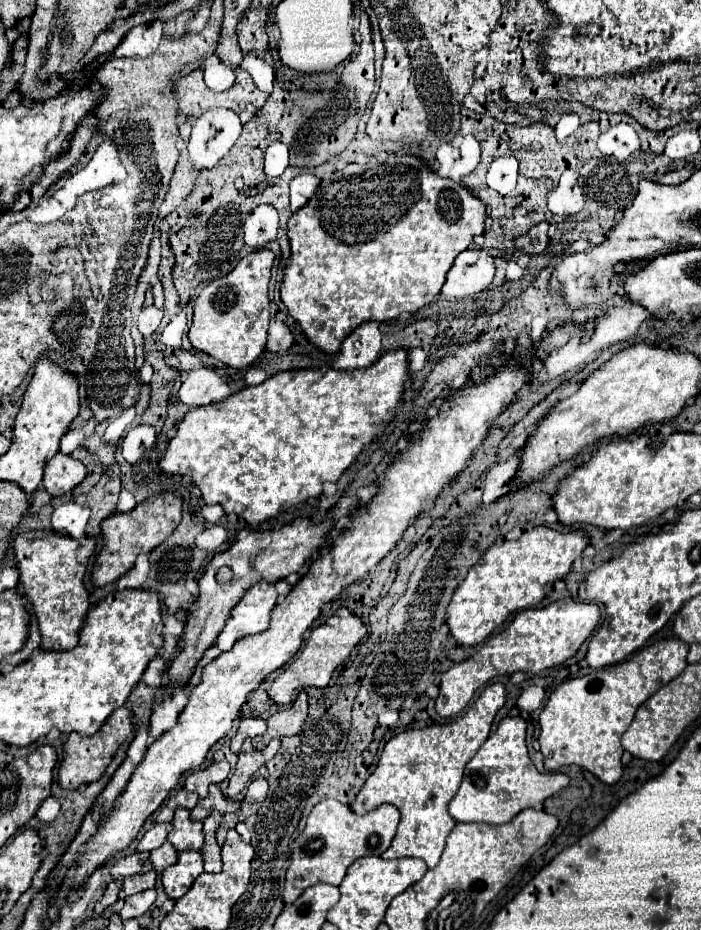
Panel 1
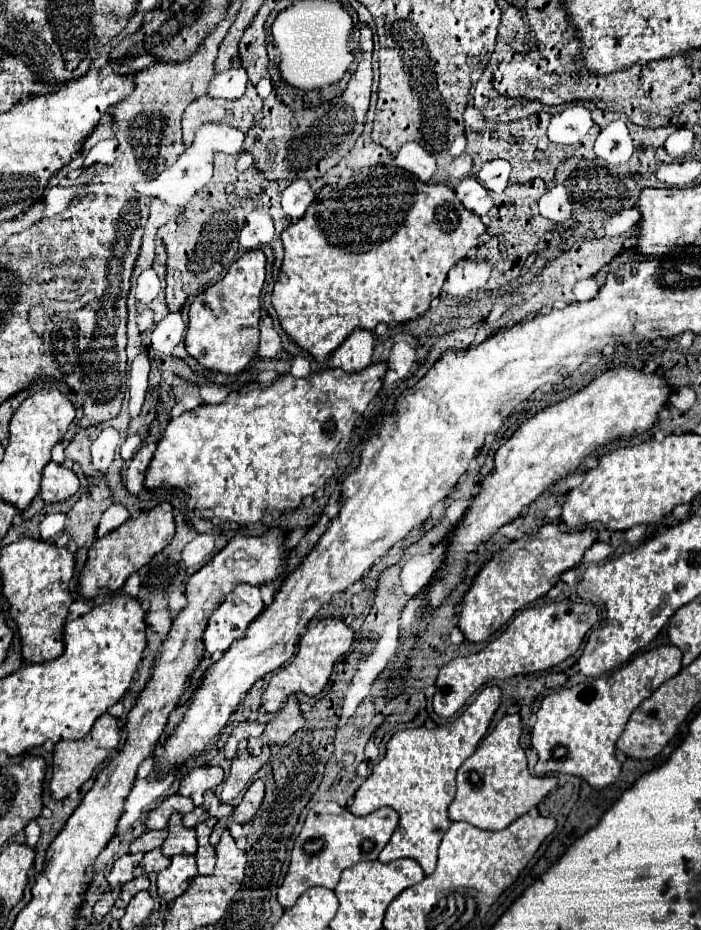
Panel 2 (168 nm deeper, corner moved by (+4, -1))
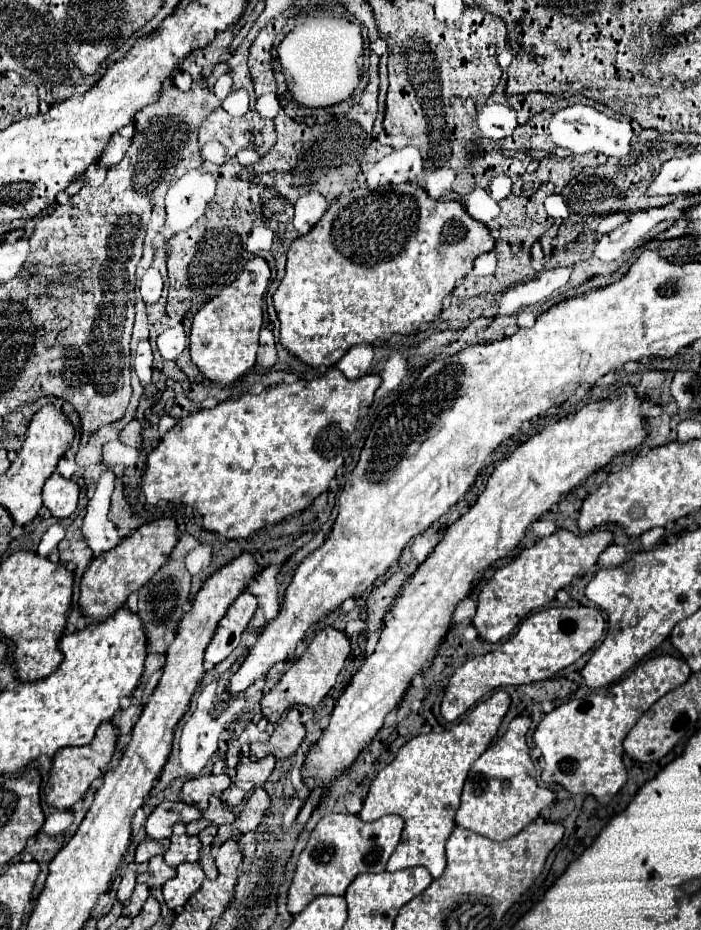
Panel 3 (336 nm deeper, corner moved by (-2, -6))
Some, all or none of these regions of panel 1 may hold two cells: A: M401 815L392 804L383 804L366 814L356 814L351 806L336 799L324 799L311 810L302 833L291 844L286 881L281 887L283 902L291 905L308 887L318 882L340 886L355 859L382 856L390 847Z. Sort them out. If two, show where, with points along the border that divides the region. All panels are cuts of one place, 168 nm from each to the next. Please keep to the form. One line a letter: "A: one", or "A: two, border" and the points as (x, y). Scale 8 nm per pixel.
A: one

